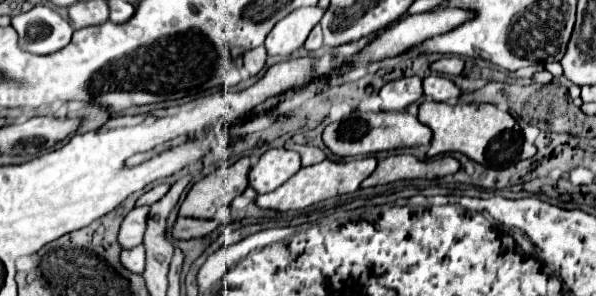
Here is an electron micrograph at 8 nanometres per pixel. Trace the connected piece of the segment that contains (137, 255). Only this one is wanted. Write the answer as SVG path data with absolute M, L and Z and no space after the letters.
M135 246L131 250L123 250L121 252L121 264L137 274L143 274L145 268L145 248L143 246Z

